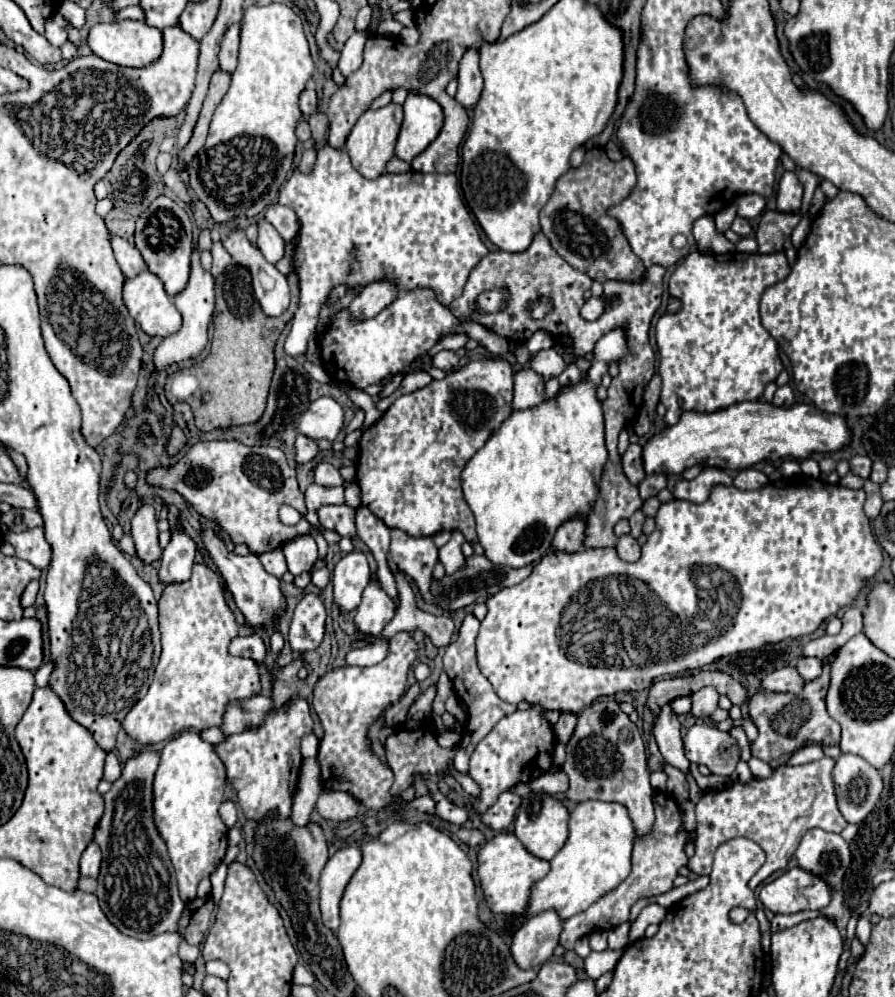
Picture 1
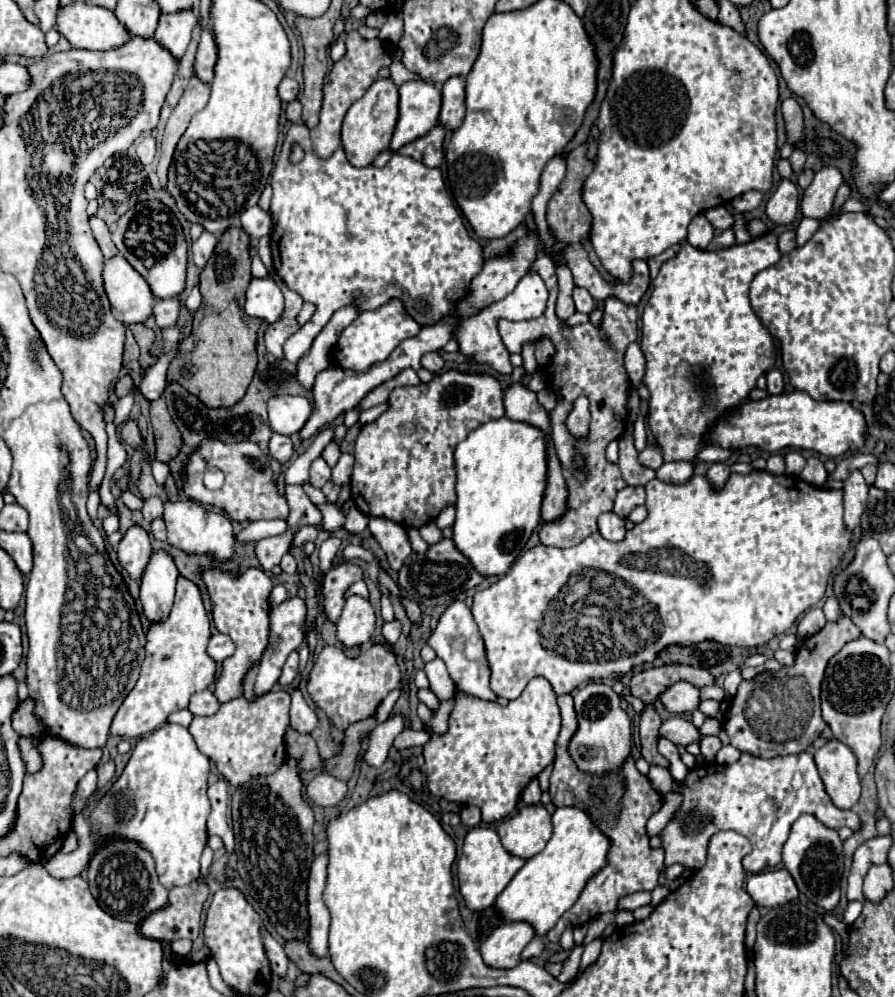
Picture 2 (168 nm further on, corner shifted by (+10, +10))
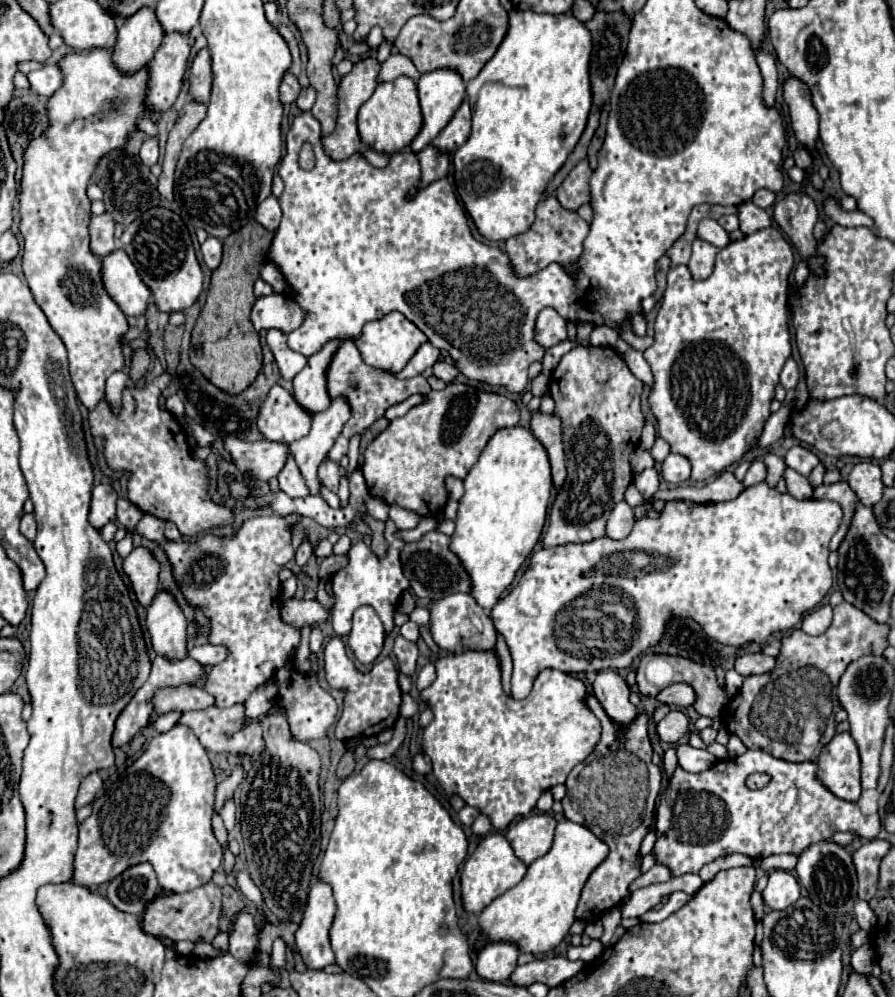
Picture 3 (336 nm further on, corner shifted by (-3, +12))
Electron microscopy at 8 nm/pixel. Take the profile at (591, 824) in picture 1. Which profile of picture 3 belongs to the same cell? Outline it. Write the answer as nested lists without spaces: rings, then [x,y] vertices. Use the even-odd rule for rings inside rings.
[[[562,819],[556,827],[552,849],[536,859],[524,879],[494,899],[478,917],[482,931],[492,941],[512,941],[522,953],[544,955],[552,951],[574,923],[574,911],[580,893],[592,871],[606,859],[608,845],[598,839],[588,827]]]

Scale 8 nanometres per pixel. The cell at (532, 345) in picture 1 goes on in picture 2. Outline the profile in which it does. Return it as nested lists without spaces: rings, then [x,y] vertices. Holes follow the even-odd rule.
[[[527,343],[523,345],[523,367],[525,367],[525,373],[527,375],[533,375],[537,371],[537,361],[535,361],[535,355],[533,355],[533,343]]]

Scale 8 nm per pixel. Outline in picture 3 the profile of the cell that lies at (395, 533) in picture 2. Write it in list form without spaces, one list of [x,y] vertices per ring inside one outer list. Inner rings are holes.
[[[388,519],[386,521],[388,553],[386,553],[384,561],[376,559],[374,555],[370,559],[370,549],[364,545],[364,541],[358,541],[348,551],[348,559],[350,559],[348,567],[344,567],[342,571],[332,575],[332,587],[334,587],[334,593],[336,593],[336,603],[334,603],[334,609],[332,609],[332,625],[334,625],[334,631],[338,635],[348,635],[350,633],[352,613],[360,605],[372,605],[378,611],[378,615],[380,615],[380,619],[382,619],[382,623],[386,627],[386,633],[392,631],[392,627],[394,627],[392,613],[398,607],[398,599],[400,599],[402,591],[408,589],[408,579],[404,577],[402,563],[400,563],[400,553],[402,553],[406,543],[396,533],[398,533],[398,527],[394,525],[392,519]]]

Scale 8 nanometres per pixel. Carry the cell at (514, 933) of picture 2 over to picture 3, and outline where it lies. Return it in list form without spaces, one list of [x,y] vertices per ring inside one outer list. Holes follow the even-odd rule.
[[[492,941],[488,943],[476,961],[476,971],[480,977],[486,977],[488,981],[508,981],[512,971],[518,965],[520,949],[518,945],[510,941]]]

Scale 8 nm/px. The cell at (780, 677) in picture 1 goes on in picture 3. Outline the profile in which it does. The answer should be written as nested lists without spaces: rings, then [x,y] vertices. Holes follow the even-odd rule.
[[[750,653],[750,655],[742,655],[736,659],[734,669],[748,677],[748,675],[760,675],[760,673],[768,673],[776,667],[776,659],[768,657],[764,653]]]

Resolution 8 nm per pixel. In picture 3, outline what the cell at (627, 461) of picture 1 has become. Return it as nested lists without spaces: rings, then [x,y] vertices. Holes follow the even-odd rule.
[[[654,467],[650,469],[644,469],[636,479],[634,479],[634,485],[638,487],[638,491],[650,501],[652,495],[658,491],[658,485],[660,485],[660,475]]]

